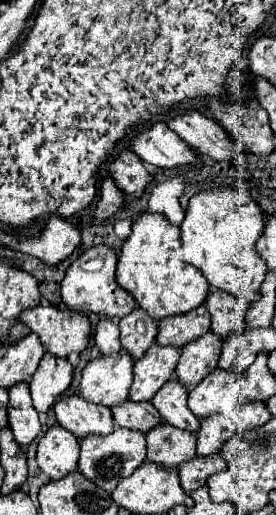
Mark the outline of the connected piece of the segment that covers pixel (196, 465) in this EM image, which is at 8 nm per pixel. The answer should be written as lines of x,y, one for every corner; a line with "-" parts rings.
221,454
193,456
191,460
181,462
177,468
179,468
179,476
181,476
181,486
185,488
185,492
191,492
191,490
205,486
207,478
213,472
221,472
225,468
225,460
221,458

